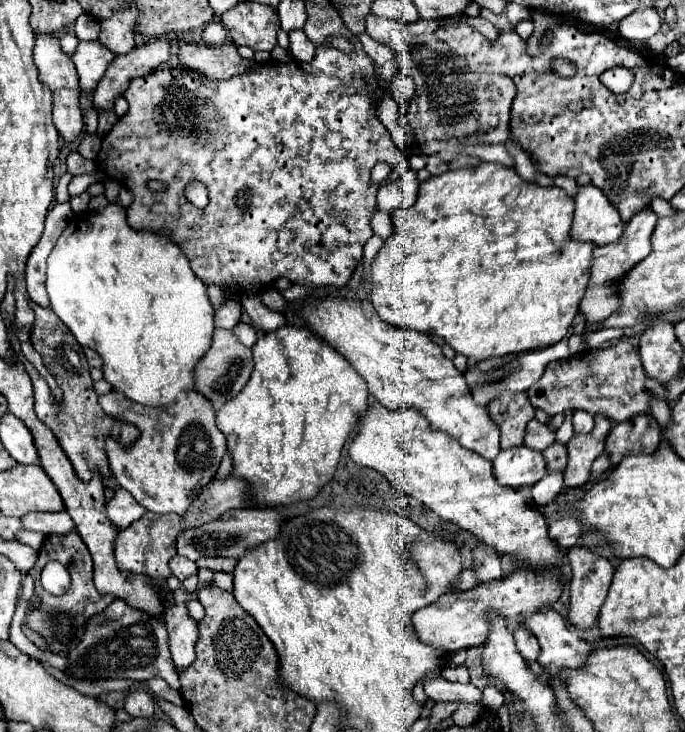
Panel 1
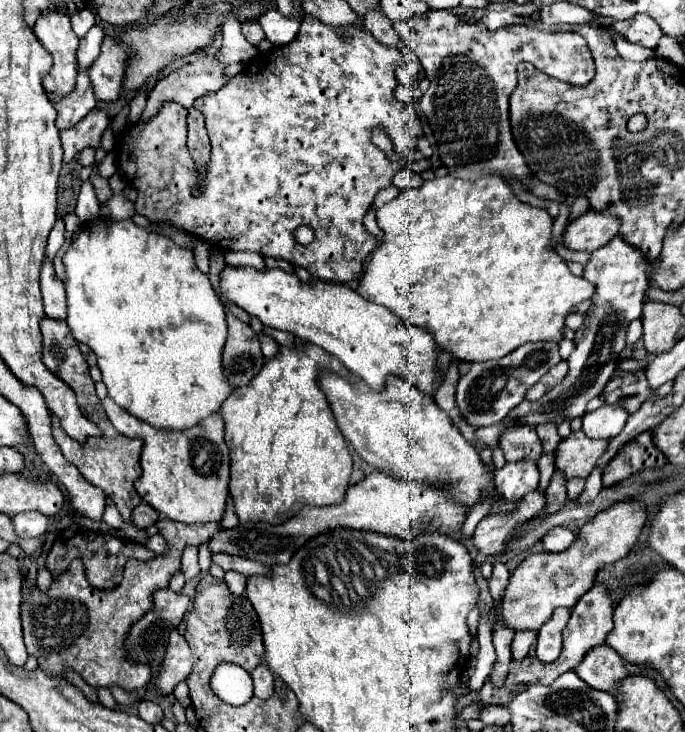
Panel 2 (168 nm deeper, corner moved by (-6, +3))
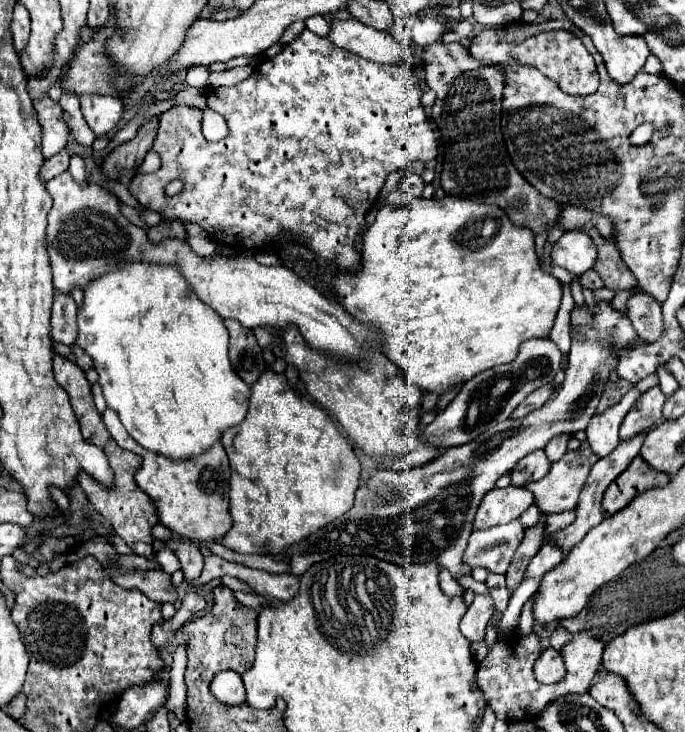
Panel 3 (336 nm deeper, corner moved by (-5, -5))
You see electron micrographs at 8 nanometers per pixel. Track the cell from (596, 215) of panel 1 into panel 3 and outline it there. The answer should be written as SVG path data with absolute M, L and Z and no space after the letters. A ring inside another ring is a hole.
M565 232L551 250L553 264L569 270L571 274L583 274L593 268L597 260L597 246L585 232Z

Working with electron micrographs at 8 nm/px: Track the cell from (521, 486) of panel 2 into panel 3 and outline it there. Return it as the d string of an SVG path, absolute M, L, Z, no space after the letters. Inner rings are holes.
M513 486L507 488L493 488L483 496L477 516L475 516L475 528L489 528L497 524L507 524L513 518L519 518L531 504L535 502L535 496L525 486Z

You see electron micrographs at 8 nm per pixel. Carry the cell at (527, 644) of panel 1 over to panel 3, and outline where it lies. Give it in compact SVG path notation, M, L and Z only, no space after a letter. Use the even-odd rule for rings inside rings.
M547 646L535 662L535 678L543 684L553 684L563 680L563 672L565 672L565 664L561 654L553 646Z

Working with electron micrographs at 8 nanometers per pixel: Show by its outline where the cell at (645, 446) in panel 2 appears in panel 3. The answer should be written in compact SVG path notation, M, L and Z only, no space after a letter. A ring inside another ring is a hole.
M635 456L633 462L627 466L625 472L617 476L617 480L611 482L611 486L605 490L603 496L603 512L605 516L615 514L617 510L625 508L635 496L643 494L649 488L657 488L665 484L665 474L651 468L641 456Z

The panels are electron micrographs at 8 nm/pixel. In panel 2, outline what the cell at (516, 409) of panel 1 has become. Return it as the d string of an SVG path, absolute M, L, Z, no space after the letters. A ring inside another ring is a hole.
M512 426L504 432L502 444L500 444L506 462L516 462L516 460L532 460L538 462L542 452L540 438L532 426Z

